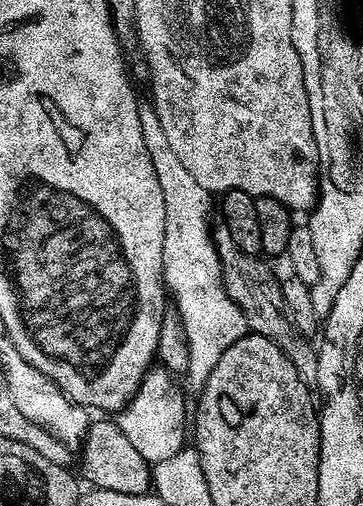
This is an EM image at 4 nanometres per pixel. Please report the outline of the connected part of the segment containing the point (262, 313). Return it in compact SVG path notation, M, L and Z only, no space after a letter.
M222 222L211 229L210 235L220 259L220 277L224 280L226 294L242 310L242 314L248 320L249 329L255 335L270 338L270 342L274 342L284 351L286 358L290 358L294 370L298 370L304 383L315 385L318 374L318 348L309 337L299 332L282 307L284 296L280 292L281 281L276 280L275 274L263 264L263 259L248 256L242 250L238 250L234 238L230 238L230 230L226 230Z

